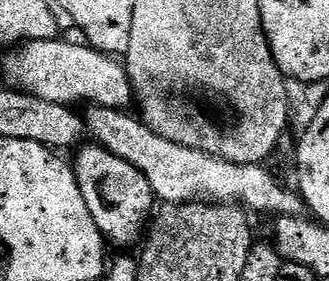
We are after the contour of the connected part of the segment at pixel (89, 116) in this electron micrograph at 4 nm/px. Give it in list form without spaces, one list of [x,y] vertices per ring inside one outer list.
[[[93,104],[87,105],[84,110],[84,121],[89,137],[100,145],[114,153],[116,157],[132,164],[148,180],[155,199],[162,204],[181,204],[183,202],[212,202],[215,204],[237,204],[247,211],[259,210],[262,214],[274,214],[273,216],[298,216],[303,213],[304,203],[293,189],[281,186],[265,169],[265,165],[245,166],[235,162],[225,162],[222,158],[216,158],[213,154],[205,154],[202,150],[193,150],[180,144],[172,144],[172,140],[164,140],[164,136],[156,136],[152,128],[142,123],[141,117],[134,118],[125,109],[113,110]]]

